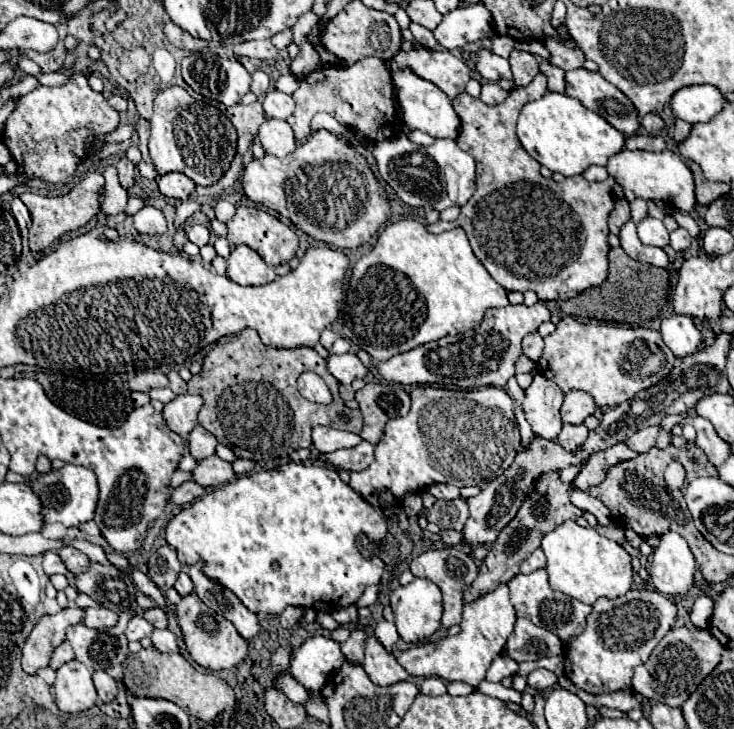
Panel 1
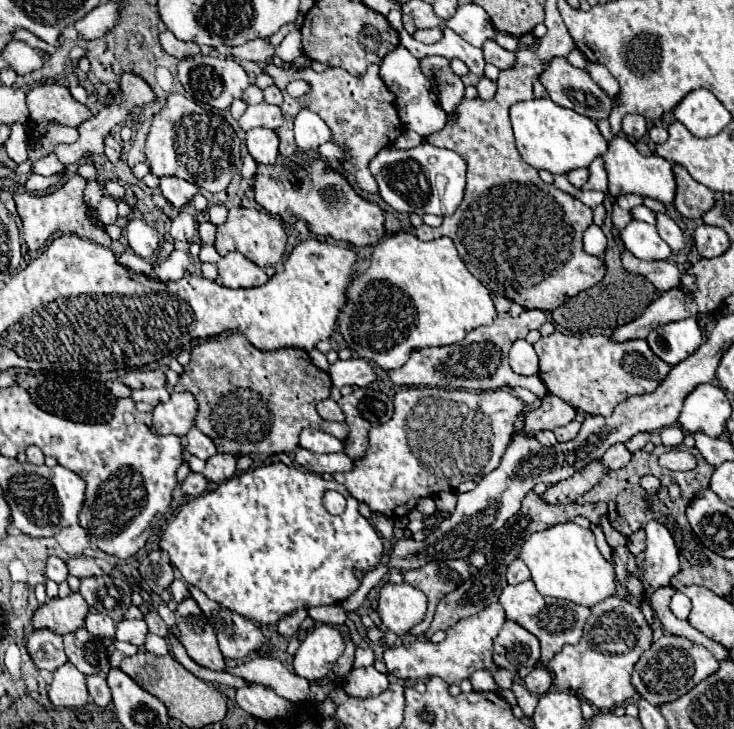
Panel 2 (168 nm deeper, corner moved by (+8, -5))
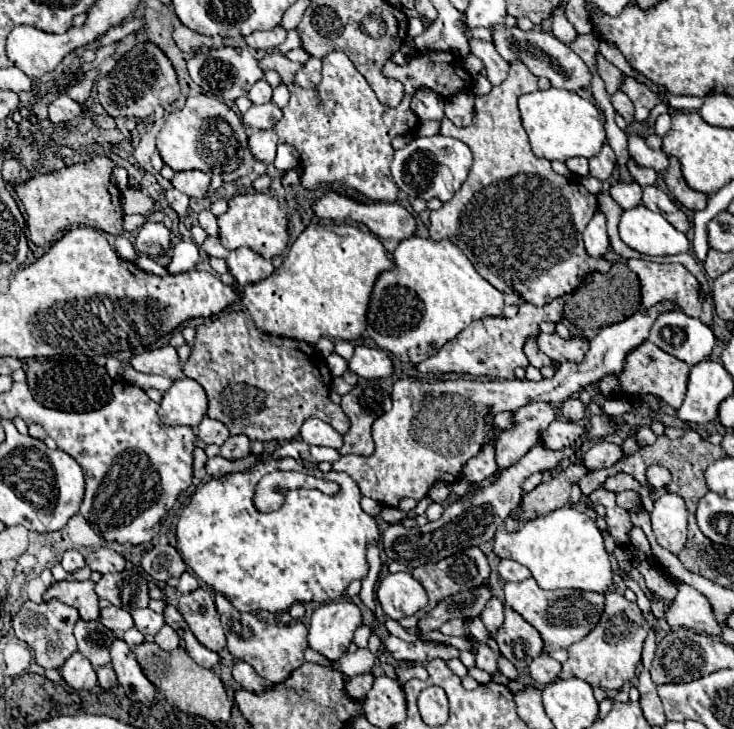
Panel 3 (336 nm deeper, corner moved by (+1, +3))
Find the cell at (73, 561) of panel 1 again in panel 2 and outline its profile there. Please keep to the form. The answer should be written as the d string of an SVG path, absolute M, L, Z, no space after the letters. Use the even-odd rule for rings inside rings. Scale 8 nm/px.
M75 556L67 560L69 566L69 574L77 576L77 578L87 578L87 576L103 576L105 572L97 566L95 558L87 558L87 556Z

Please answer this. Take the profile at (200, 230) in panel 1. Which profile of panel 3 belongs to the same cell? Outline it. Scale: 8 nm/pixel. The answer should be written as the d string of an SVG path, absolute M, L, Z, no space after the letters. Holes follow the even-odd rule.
M172 188L172 190L168 190L166 192L166 200L168 200L168 204L176 210L176 214L180 216L180 218L188 218L188 214L190 214L190 200L188 200L188 196L186 194L182 194L182 192L178 192L176 188Z

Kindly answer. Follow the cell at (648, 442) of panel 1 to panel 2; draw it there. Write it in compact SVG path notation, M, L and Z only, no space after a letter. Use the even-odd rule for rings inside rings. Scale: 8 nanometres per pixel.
M615 444L603 454L601 464L607 470L619 470L619 468L627 466L629 460L631 460L631 452L625 448L625 444Z

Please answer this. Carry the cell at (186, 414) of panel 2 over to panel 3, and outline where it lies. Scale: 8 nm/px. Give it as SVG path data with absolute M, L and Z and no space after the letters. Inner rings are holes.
M190 378L176 380L160 402L158 416L168 426L190 426L196 428L206 414L204 388Z

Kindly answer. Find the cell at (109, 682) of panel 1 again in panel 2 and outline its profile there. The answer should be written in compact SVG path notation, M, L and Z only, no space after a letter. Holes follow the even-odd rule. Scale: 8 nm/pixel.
M87 676L87 688L97 706L107 706L111 702L111 690L103 676Z

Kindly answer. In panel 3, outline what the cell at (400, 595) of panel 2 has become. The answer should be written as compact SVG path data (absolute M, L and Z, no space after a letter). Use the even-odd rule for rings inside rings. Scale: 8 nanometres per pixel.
M408 572L388 574L378 586L378 602L392 620L416 614L428 604L424 586Z

